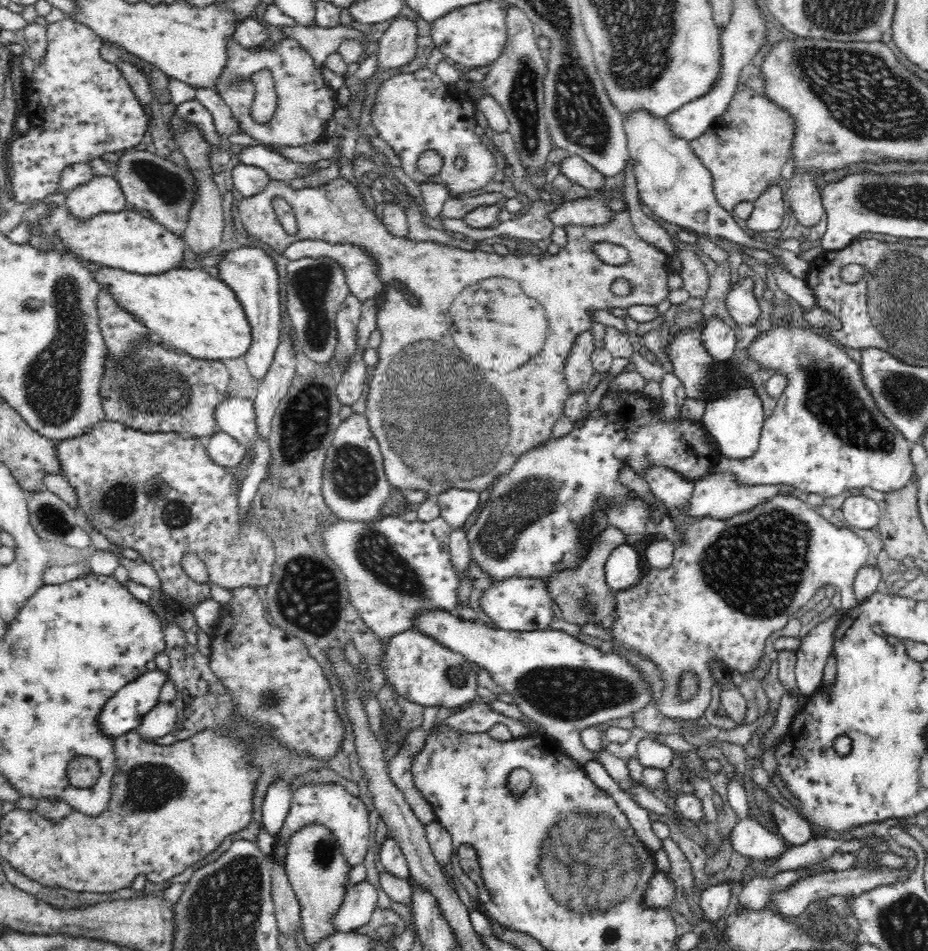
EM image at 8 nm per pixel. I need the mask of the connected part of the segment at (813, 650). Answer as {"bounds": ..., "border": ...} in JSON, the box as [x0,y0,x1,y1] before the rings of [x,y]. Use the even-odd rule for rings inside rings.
{"bounds":[796,615,839,695],"border":[[[833,615],[821,622],[804,638],[803,644],[796,652],[796,679],[798,688],[806,695],[816,692],[824,674],[824,668],[834,648],[834,629],[839,620],[833,619]]]}

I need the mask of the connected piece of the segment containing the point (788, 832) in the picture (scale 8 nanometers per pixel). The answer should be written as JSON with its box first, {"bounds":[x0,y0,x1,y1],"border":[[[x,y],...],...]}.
{"bounds":[768,798,812,845],"border":[[[769,798],[768,814],[772,816],[775,826],[794,845],[801,845],[812,838],[812,829],[796,813],[786,809],[773,798]]]}

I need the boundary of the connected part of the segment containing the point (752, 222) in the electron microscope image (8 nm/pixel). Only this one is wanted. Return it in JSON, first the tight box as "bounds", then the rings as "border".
{"bounds":[746,188,784,233],"border":[[[779,188],[769,189],[753,202],[754,211],[746,227],[754,233],[770,232],[784,222],[784,196]]]}

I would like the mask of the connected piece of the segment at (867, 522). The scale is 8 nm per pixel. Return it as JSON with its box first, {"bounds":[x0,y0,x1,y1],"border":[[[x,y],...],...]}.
{"bounds":[841,495,881,531],"border":[[[851,495],[841,509],[847,526],[855,531],[871,529],[879,524],[881,512],[878,503],[866,495]]]}

